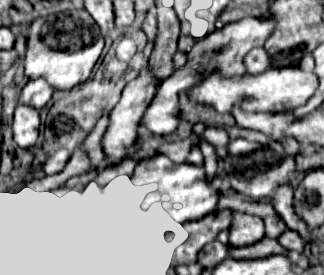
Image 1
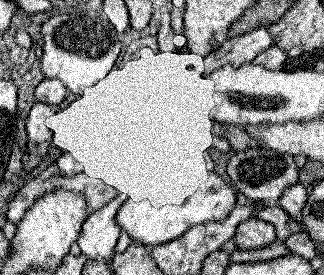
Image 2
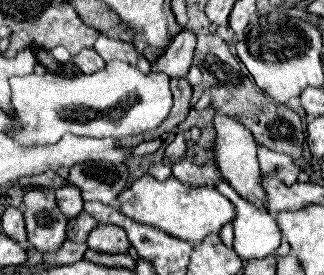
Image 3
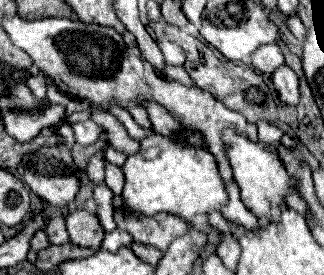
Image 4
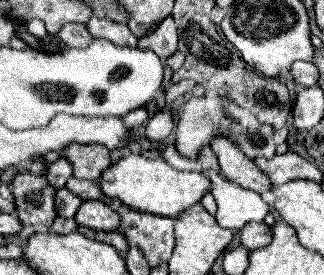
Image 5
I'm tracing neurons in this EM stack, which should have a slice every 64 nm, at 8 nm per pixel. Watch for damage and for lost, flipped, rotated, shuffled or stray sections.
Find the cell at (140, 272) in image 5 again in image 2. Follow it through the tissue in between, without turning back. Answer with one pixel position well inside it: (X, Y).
(216, 264)

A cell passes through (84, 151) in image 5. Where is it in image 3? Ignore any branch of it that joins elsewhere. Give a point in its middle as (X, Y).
(100, 182)

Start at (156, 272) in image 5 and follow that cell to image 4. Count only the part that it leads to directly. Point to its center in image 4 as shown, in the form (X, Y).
(147, 254)

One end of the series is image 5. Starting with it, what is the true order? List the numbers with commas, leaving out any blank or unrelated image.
5, 3, 2, 1, 4

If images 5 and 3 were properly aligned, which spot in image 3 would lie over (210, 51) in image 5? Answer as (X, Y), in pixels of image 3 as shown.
(223, 73)

